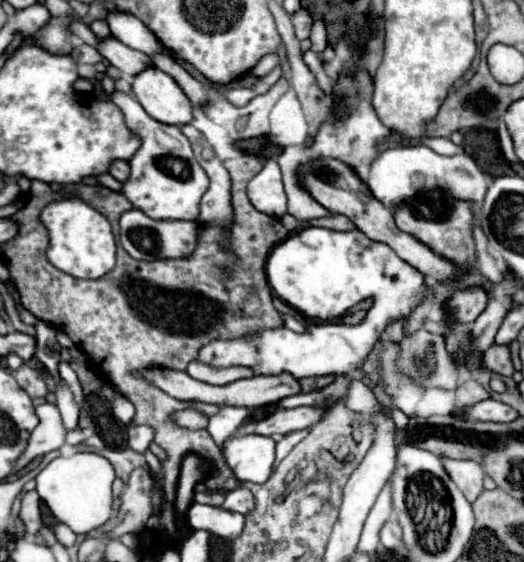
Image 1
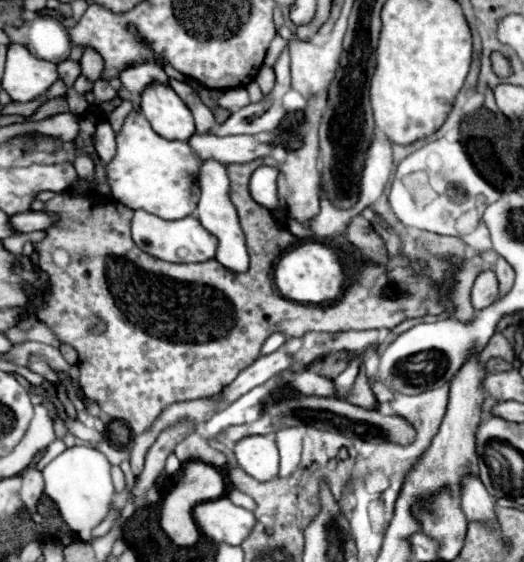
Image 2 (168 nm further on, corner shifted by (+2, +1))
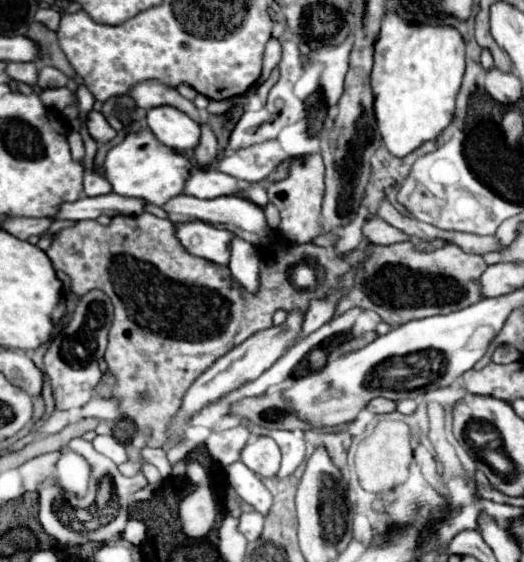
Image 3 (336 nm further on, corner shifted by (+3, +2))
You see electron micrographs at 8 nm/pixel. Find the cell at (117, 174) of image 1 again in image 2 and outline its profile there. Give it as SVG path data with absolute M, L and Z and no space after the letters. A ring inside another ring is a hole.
M100 122L96 126L96 142L94 148L102 160L102 164L112 162L114 154L116 154L116 142L114 142L114 130L110 128L108 122Z

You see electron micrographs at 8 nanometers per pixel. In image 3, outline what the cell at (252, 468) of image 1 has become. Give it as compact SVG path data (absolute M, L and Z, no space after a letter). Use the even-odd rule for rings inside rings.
M253 435L241 453L241 461L261 477L275 477L281 463L281 451L271 437Z

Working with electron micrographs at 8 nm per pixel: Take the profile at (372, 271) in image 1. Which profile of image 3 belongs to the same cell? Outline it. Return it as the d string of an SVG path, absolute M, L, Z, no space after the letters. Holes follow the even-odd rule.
M299 263L291 271L291 281L299 289L315 287L317 285L317 269L311 263Z

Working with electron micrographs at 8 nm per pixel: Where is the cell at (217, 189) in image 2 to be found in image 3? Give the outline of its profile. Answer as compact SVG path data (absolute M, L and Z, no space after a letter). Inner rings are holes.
M235 237L231 243L231 261L229 269L233 277L247 289L249 293L257 293L259 289L259 249L249 245L247 241Z

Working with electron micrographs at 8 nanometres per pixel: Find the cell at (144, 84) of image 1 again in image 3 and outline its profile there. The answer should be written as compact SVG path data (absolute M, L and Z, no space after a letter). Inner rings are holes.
M155 107L147 113L147 127L169 149L189 151L201 137L199 125L175 107Z

